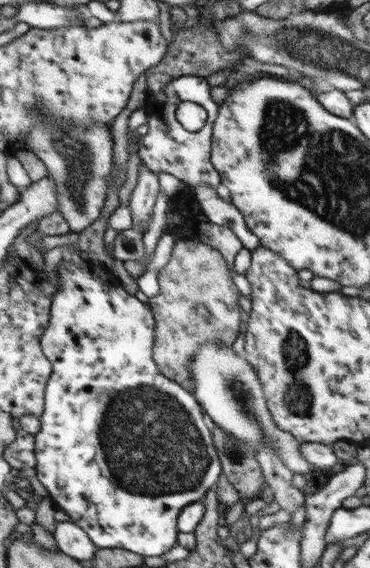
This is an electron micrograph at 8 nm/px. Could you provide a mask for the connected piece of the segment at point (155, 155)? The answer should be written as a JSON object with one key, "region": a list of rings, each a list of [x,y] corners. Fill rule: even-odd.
{"region":[[[183,75],[183,77],[167,83],[161,91],[149,92],[144,106],[148,115],[146,122],[148,132],[138,139],[138,156],[141,163],[147,164],[157,175],[161,171],[174,175],[187,186],[191,186],[193,190],[199,185],[215,189],[220,185],[219,173],[215,171],[215,167],[211,163],[213,124],[215,124],[215,118],[219,112],[219,105],[213,100],[210,91],[212,82],[212,79],[196,75]],[[183,101],[197,103],[207,111],[207,120],[201,130],[187,131],[177,121],[176,108]]]}

